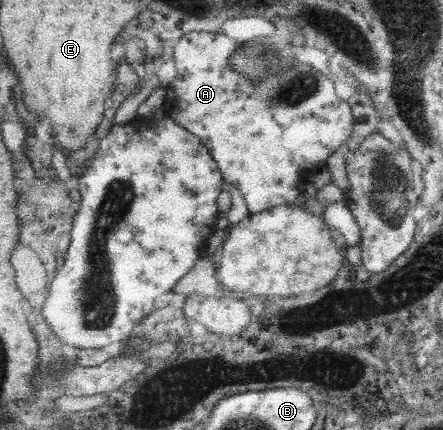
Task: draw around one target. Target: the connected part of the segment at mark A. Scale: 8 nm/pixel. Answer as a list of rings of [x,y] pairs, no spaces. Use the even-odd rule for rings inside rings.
[[[190,31],[176,42],[173,50],[177,75],[167,87],[163,110],[189,132],[199,136],[211,149],[226,182],[243,194],[250,213],[301,202],[302,172],[326,167],[326,160],[355,134],[354,114],[348,102],[336,94],[334,80],[312,65],[296,60],[292,68],[269,74],[261,82],[233,69],[232,58],[244,44],[224,33]]]

